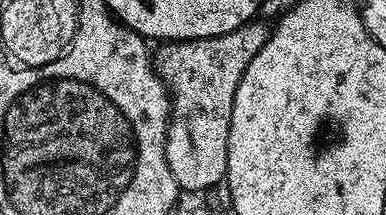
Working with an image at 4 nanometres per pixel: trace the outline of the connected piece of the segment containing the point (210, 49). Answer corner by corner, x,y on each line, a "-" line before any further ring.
252,19
225,35
169,41
154,50
155,71
171,95
165,159
180,190
188,193
211,191
218,181
220,184
226,178
233,99
241,75
245,75
245,67
249,67
253,55
265,47
268,36
268,26
262,20

